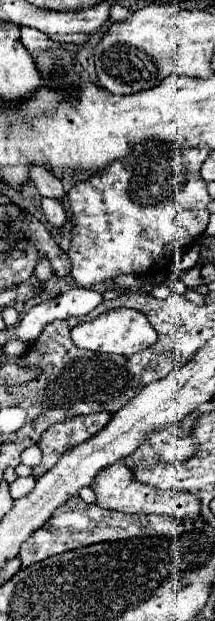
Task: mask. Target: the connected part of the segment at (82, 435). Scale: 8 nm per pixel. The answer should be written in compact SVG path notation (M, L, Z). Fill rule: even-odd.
M97 412L97 414L87 414L87 416L75 416L67 418L63 422L57 422L55 426L49 426L41 440L39 448L43 452L43 462L33 468L33 478L43 476L55 462L73 446L87 442L91 436L95 436L99 430L107 426L107 422L113 416L107 412Z

